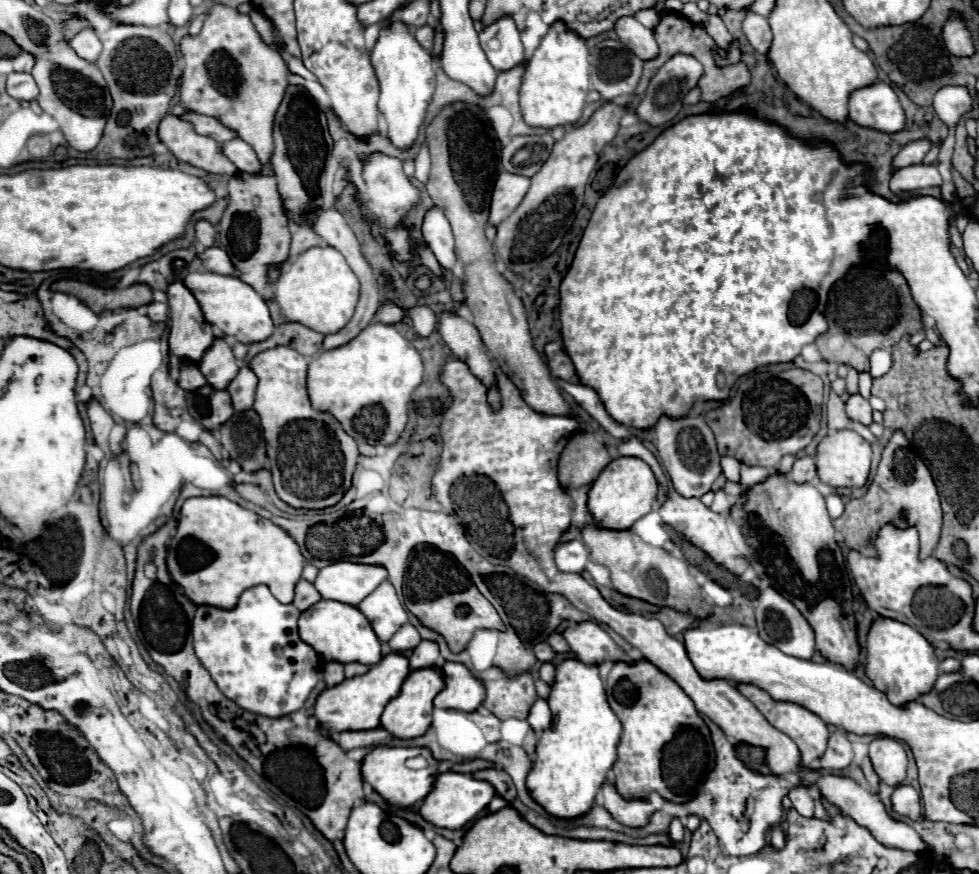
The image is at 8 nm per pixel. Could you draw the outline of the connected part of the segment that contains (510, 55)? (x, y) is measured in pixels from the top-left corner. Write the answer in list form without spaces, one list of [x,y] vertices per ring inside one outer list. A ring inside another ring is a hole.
[[[502,15],[498,21],[488,25],[488,61],[494,69],[506,71],[524,59],[520,31],[510,15]]]

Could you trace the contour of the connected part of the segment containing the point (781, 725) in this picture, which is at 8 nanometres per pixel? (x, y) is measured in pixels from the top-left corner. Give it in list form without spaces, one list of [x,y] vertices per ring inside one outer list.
[[[736,683],[736,689],[754,703],[754,707],[768,719],[768,723],[772,727],[776,727],[778,731],[786,733],[800,749],[800,755],[802,755],[802,765],[810,765],[812,761],[820,759],[822,753],[826,751],[826,743],[828,743],[828,737],[830,737],[830,731],[826,727],[826,723],[812,711],[808,711],[806,707],[798,705],[798,703],[790,703],[790,701],[774,701],[764,689],[756,687],[756,685],[750,685],[750,683]]]

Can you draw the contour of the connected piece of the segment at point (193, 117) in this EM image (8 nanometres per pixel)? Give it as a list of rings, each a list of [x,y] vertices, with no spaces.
[[[190,111],[190,113],[182,115],[182,119],[190,121],[200,135],[208,135],[208,137],[216,139],[218,143],[226,143],[226,141],[232,141],[232,139],[238,137],[238,133],[234,129],[226,127],[224,123],[220,123],[214,117],[206,117],[206,115],[198,115],[198,113]]]

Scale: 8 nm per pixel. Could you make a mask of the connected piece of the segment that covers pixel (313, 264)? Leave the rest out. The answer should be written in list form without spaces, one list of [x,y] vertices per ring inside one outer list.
[[[310,247],[310,249],[306,249],[292,263],[284,265],[280,279],[274,285],[274,301],[280,305],[284,317],[288,321],[296,321],[296,323],[302,323],[310,329],[316,329],[322,335],[338,333],[340,329],[344,329],[348,325],[348,321],[352,319],[352,313],[356,309],[358,297],[360,297],[358,277],[354,275],[354,271],[346,263],[346,259],[332,247]]]

